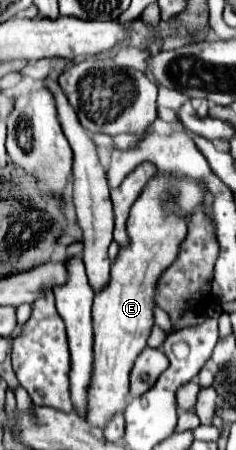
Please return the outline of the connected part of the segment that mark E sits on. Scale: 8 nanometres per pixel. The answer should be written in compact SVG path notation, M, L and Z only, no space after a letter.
M156 176L134 202L128 218L130 246L122 248L112 262L108 286L94 296L94 378L90 380L90 414L86 420L92 426L104 428L106 422L128 404L130 370L136 356L146 348L150 328L154 326L152 306L160 274L176 260L180 242L186 236L186 220L176 214L166 214L164 200L168 196L168 178Z

